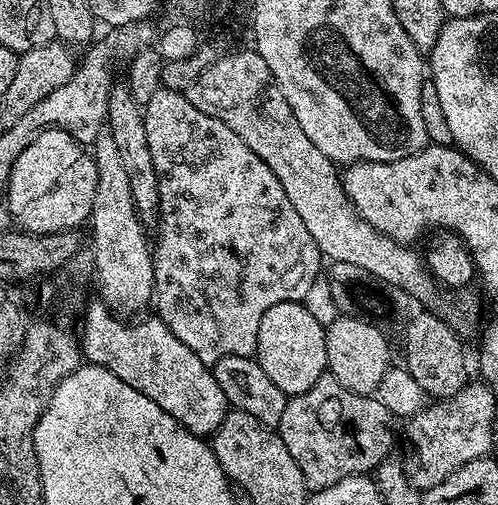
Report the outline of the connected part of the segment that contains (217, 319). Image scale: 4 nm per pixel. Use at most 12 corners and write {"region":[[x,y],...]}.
{"region":[[186,93],[143,111],[156,319],[253,356],[321,251],[279,178]]}

